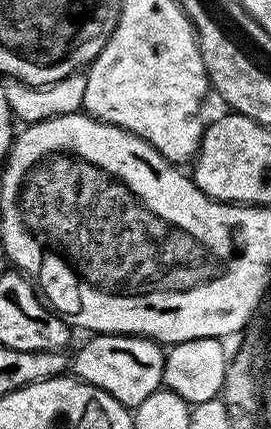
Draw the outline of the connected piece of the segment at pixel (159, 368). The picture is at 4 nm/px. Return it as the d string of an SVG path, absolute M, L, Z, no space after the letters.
M92 334L70 360L70 372L78 380L98 386L106 390L123 404L125 408L134 410L150 394L159 392L164 383L165 349L156 341L145 336L119 336L118 334Z

